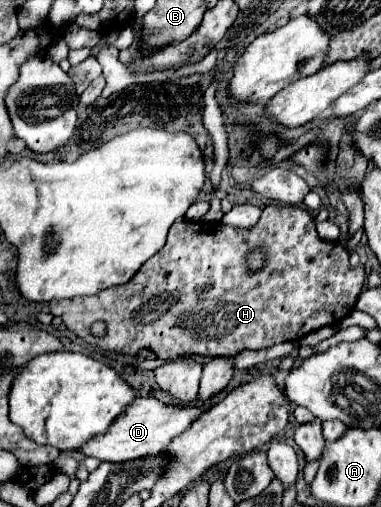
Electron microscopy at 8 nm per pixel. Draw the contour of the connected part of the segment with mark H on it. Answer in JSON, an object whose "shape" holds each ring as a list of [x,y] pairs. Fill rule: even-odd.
{"shape":[[[267,206],[259,222],[249,228],[235,228],[223,222],[193,222],[179,218],[173,222],[165,246],[139,268],[139,272],[127,284],[107,288],[95,296],[79,296],[71,300],[51,300],[51,314],[61,316],[65,326],[103,350],[131,354],[147,348],[157,358],[179,356],[235,356],[243,350],[271,348],[281,342],[291,342],[307,336],[323,326],[341,322],[357,304],[357,298],[365,284],[365,266],[351,268],[349,250],[341,242],[321,240],[315,230],[315,222],[307,210],[299,206]],[[263,246],[267,252],[267,264],[259,272],[247,272],[245,254]],[[103,320],[107,324],[107,336],[95,338],[89,328],[93,322]]]}

